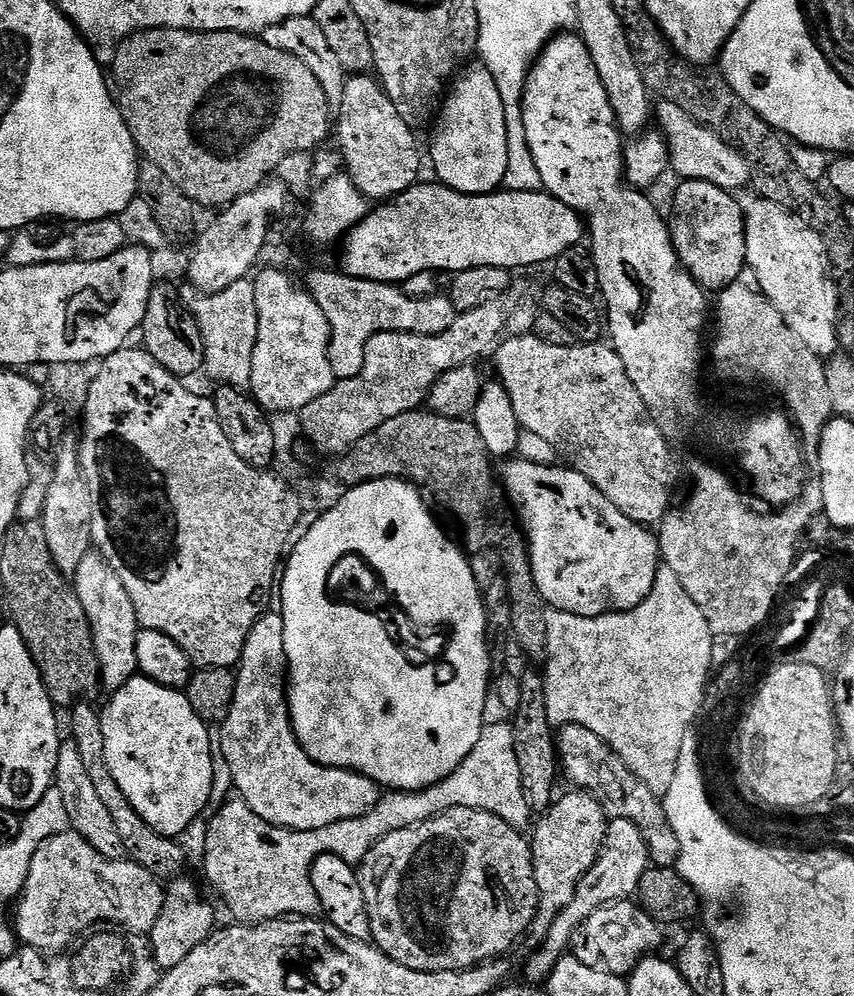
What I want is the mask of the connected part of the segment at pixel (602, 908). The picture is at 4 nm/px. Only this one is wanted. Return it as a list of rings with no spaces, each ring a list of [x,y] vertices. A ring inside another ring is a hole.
[[[631,899],[610,900],[594,909],[582,921],[584,940],[597,956],[599,967],[615,976],[627,977],[637,962],[645,955],[657,951],[660,944],[661,925],[640,909]]]

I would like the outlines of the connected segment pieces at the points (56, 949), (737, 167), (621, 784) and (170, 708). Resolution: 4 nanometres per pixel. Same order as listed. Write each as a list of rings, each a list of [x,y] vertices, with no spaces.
[[[57,832],[37,847],[28,867],[28,876],[24,879],[24,888],[19,892],[20,905],[14,908],[14,931],[19,943],[45,954],[56,954],[67,949],[67,944],[95,920],[109,920],[112,923],[109,925],[137,934],[151,933],[164,904],[164,888],[152,875],[144,865],[135,864],[127,858],[111,860],[98,854],[98,850],[94,850],[94,846],[90,846],[90,842],[82,839],[77,832]]]
[[[662,100],[655,105],[654,120],[660,123],[659,131],[667,147],[667,163],[672,172],[674,170],[680,175],[681,181],[709,180],[714,186],[725,190],[737,190],[748,184],[748,173],[739,154],[710,129],[694,122],[686,110],[674,106],[674,102]]]
[[[566,724],[559,729],[558,732],[558,768],[564,776],[569,780],[573,789],[586,792],[593,796],[597,803],[604,808],[605,813],[612,818],[626,818],[630,822],[634,822],[634,826],[640,828],[641,834],[644,836],[644,843],[648,845],[648,854],[651,863],[658,868],[671,868],[676,863],[676,858],[680,853],[673,831],[666,823],[664,818],[664,806],[661,797],[650,791],[650,789],[642,783],[628,767],[618,758],[618,754],[613,752],[607,742],[602,738],[598,738],[598,734],[594,734],[594,730],[586,730],[586,726],[578,726],[577,724]]]
[[[141,674],[132,675],[109,696],[108,705],[99,709],[104,765],[132,809],[161,836],[176,838],[191,826],[212,792],[214,740],[208,737],[209,725],[194,714],[194,706],[179,687],[168,688]]]

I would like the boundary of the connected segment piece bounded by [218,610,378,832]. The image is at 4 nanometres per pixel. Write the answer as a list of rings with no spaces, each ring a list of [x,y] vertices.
[[[265,611],[254,622],[254,626],[248,632],[248,637],[244,642],[244,648],[240,651],[238,663],[235,665],[236,685],[234,686],[234,698],[230,702],[227,712],[222,717],[220,728],[220,740],[218,736],[218,756],[224,759],[224,764],[228,767],[228,772],[232,775],[232,784],[236,787],[235,795],[246,802],[246,806],[250,806],[250,810],[254,814],[258,814],[258,818],[262,818],[268,824],[273,824],[279,828],[289,828],[291,832],[309,832],[310,830],[322,830],[322,826],[330,826],[339,820],[350,820],[360,815],[363,800],[372,802],[377,799],[378,786],[370,778],[358,775],[357,772],[351,772],[345,768],[327,768],[318,762],[314,762],[302,750],[302,746],[296,740],[296,736],[292,732],[292,721],[288,718],[288,706],[286,703],[286,680],[282,675],[282,657],[284,654],[284,643],[282,642],[282,618],[279,611]]]

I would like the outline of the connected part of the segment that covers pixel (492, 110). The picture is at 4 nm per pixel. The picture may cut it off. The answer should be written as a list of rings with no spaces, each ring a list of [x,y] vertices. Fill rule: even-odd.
[[[479,62],[472,63],[469,63],[451,81],[452,89],[450,89],[450,84],[447,89],[448,97],[446,97],[446,92],[439,105],[438,115],[435,117],[435,120],[437,119],[436,129],[432,132],[432,168],[436,171],[435,179],[444,187],[453,188],[455,192],[461,192],[467,196],[484,196],[487,192],[497,191],[504,181],[504,171],[509,166],[506,156],[507,128],[504,125],[501,98],[490,70],[486,70],[484,65]]]

